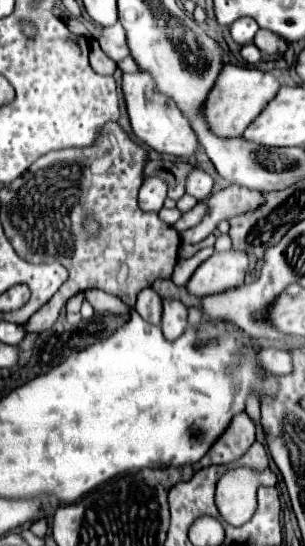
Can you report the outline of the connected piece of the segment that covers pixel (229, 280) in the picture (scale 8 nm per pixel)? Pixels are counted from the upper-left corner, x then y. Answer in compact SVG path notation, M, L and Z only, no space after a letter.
M238 249L214 253L196 269L196 273L186 283L186 289L196 297L214 295L224 289L242 285L246 273L248 273L248 253Z

